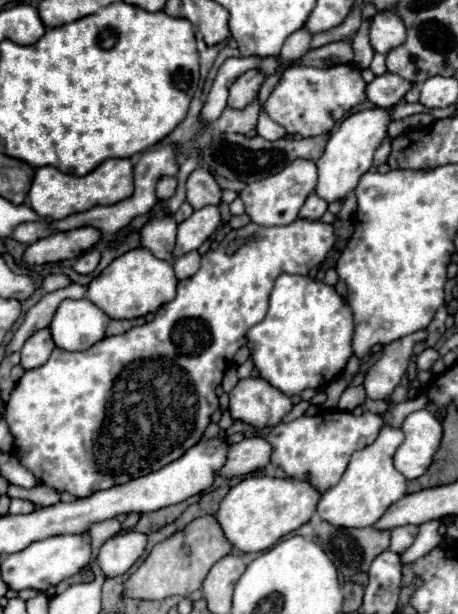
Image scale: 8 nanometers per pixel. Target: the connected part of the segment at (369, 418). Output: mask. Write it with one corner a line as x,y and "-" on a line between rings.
331,410
321,412
317,416
301,416
293,422
279,422
267,434
267,440
273,446
271,464
283,468
287,476
307,478
319,492
329,490
343,476
349,458
355,450
369,446
383,426
383,418
379,414
363,412
359,416
351,412

